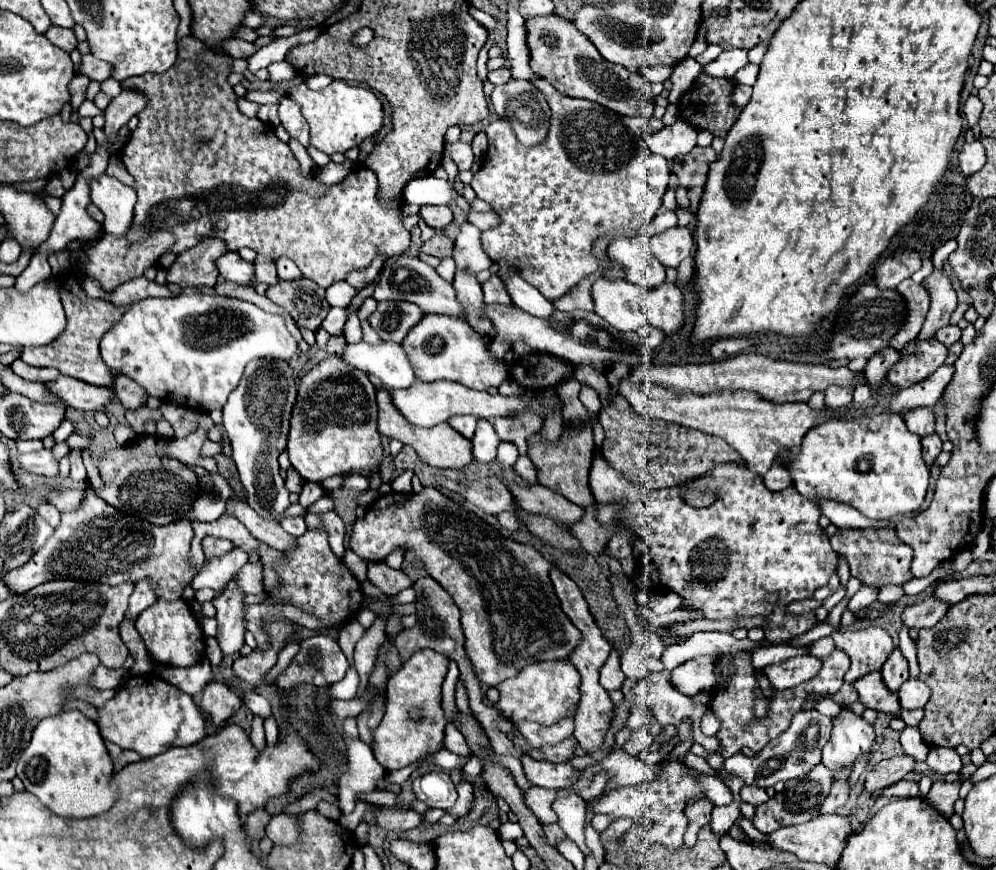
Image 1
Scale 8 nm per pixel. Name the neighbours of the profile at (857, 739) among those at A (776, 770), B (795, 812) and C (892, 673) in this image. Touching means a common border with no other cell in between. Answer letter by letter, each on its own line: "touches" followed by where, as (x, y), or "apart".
A: touches (827, 739)
B: touches (827, 767)
C: apart

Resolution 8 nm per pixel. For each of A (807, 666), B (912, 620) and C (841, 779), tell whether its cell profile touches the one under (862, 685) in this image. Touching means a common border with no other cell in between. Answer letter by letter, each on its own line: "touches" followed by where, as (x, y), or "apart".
A: apart
B: apart
C: apart

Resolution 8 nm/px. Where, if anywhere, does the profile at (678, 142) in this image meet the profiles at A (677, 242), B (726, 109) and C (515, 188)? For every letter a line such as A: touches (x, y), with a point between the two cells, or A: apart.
A: apart
B: touches (689, 122)
C: touches (652, 151)

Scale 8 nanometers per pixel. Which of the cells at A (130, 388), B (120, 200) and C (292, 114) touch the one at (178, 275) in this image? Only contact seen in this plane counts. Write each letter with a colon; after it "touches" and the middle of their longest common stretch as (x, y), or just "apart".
A: apart
B: apart
C: apart

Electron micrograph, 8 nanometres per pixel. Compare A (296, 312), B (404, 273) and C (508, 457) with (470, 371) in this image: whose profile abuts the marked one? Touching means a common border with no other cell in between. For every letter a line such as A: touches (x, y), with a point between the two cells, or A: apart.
A: apart
B: touches (444, 314)
C: apart

